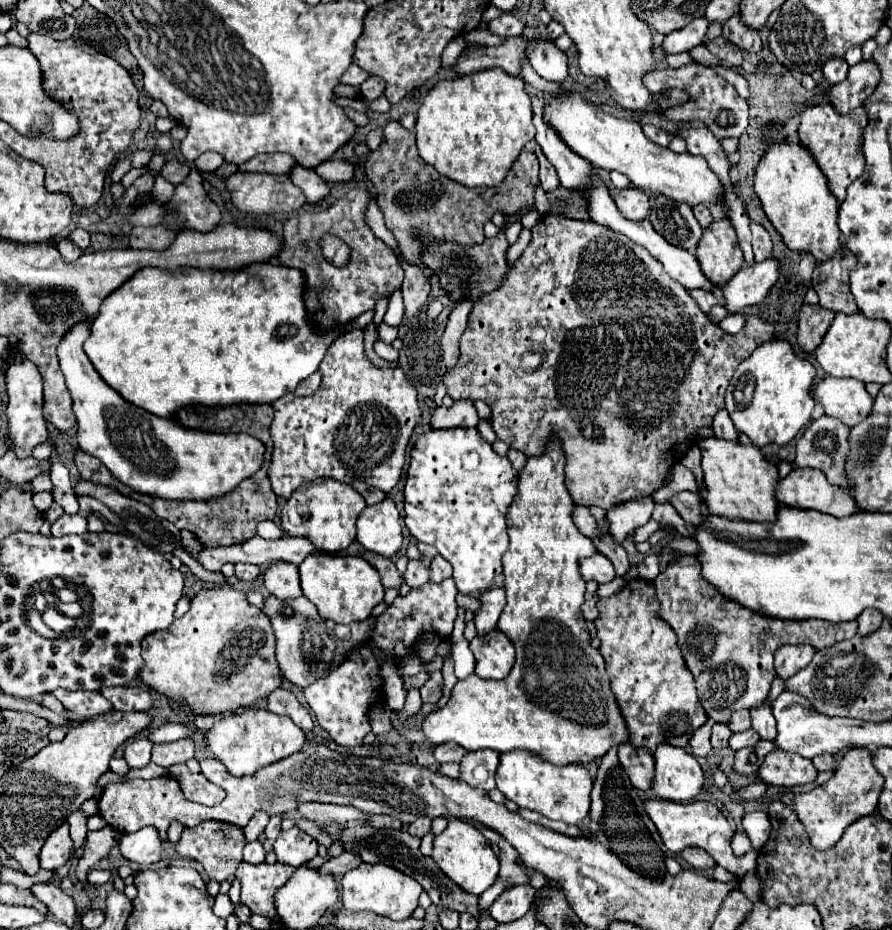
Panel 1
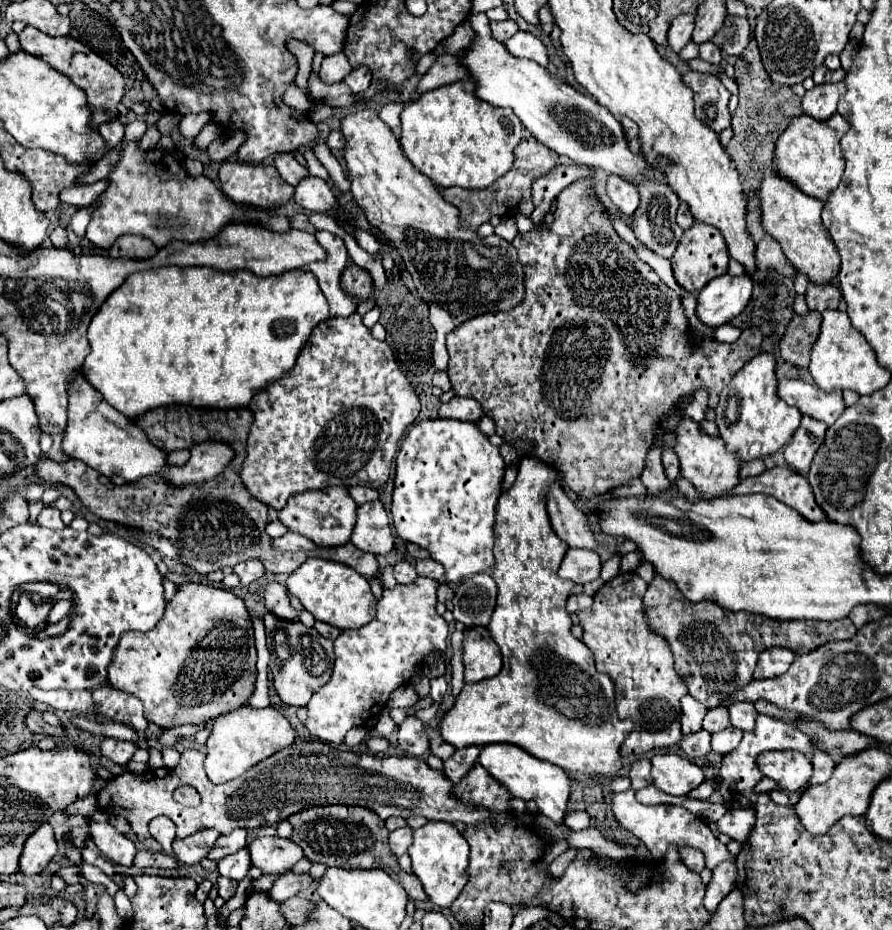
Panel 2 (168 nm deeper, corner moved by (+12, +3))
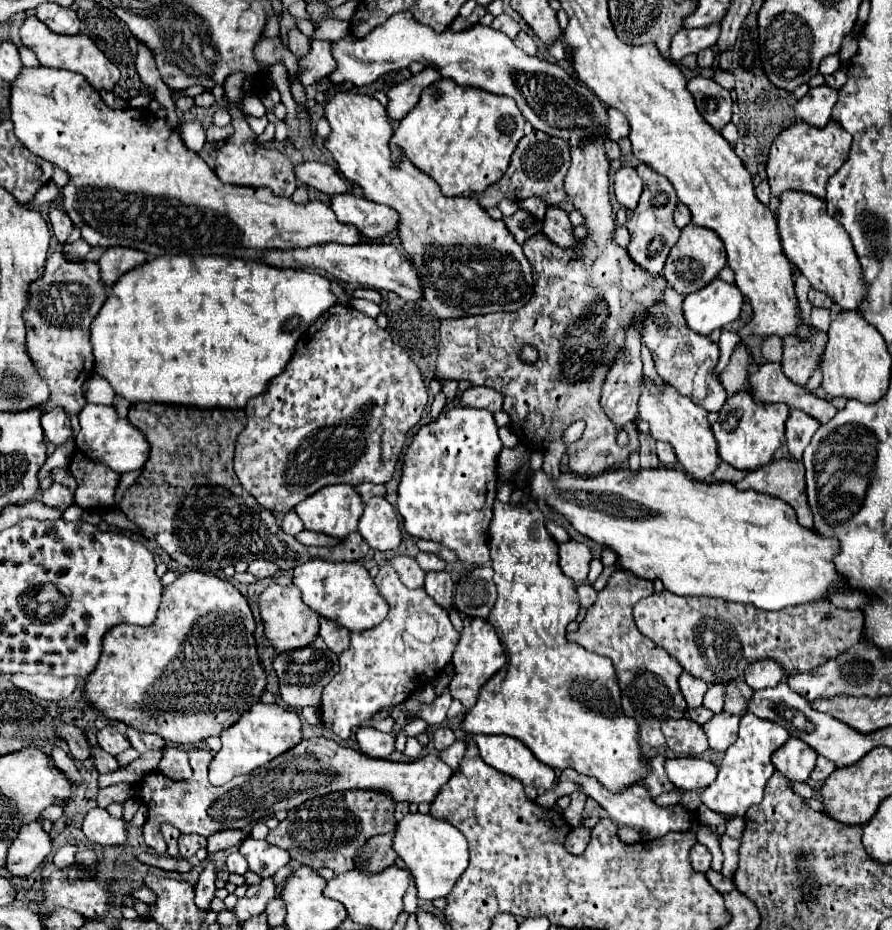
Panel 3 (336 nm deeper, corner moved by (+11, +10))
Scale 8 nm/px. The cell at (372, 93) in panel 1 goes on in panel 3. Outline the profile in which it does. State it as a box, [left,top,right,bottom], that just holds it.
[329,12,607,148]

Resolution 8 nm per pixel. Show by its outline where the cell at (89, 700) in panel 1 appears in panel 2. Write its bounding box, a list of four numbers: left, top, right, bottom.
[30,687,94,711]

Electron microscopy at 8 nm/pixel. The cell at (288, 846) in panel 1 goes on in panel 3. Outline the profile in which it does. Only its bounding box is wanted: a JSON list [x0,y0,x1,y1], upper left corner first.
[239,836,291,878]

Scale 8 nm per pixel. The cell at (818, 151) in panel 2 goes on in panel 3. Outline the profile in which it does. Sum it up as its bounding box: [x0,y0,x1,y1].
[767,120,851,198]

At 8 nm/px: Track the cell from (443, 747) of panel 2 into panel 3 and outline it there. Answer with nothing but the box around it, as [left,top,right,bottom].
[433,728,455,752]

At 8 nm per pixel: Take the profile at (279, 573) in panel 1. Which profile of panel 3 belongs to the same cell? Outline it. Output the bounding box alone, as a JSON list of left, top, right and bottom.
[259,584,319,652]

